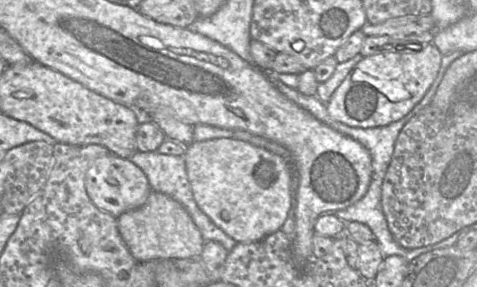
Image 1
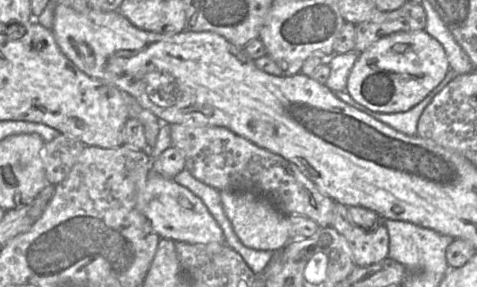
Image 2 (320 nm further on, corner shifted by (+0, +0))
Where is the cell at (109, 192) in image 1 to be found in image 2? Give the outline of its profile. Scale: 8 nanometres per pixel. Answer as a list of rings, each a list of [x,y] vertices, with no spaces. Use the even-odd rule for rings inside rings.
[[[150,170],[138,196],[138,207],[161,237],[190,244],[224,243],[223,231],[205,204],[186,187]]]

